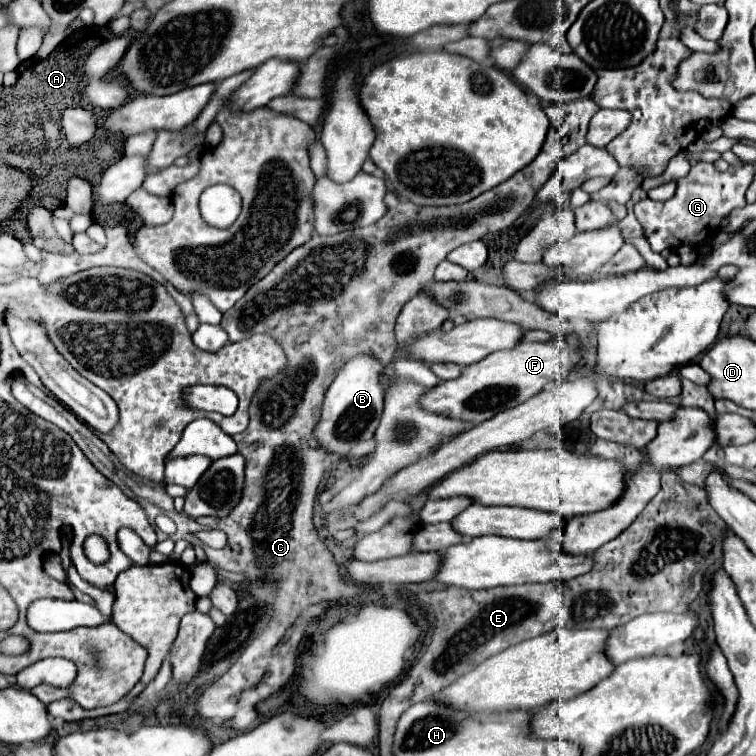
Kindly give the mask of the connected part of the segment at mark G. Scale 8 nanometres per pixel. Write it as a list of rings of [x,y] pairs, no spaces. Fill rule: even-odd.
[[[697,163],[691,167],[689,175],[677,181],[677,191],[669,201],[641,199],[633,205],[637,221],[645,229],[645,239],[655,253],[663,249],[675,249],[681,245],[699,247],[703,241],[719,233],[721,221],[733,211],[747,205],[745,191],[753,181],[755,165],[745,163],[743,167],[729,167],[727,171],[717,171],[713,163]]]

